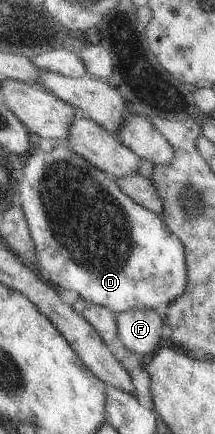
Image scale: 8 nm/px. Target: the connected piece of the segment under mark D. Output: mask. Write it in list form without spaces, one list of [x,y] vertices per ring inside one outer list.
[[[60,145],[56,149],[46,152],[40,148],[36,149],[31,157],[28,156],[23,173],[23,179],[18,183],[20,187],[18,204],[24,211],[25,219],[34,241],[36,258],[38,259],[37,269],[40,271],[42,278],[52,281],[60,288],[78,292],[80,297],[85,299],[87,303],[108,307],[114,315],[135,308],[154,308],[162,317],[166,316],[170,303],[184,292],[187,283],[187,268],[183,244],[175,234],[172,234],[172,231],[166,226],[163,219],[158,218],[156,213],[145,209],[142,205],[138,205],[133,198],[130,198],[117,185],[117,181],[113,177],[104,174],[84,157],[78,156],[68,145]]]

